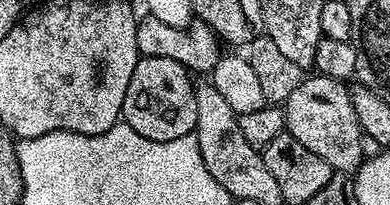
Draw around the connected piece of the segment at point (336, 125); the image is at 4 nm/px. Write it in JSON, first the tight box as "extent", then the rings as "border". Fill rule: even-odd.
{"extent":[282,75,366,175],"border":[[[319,75],[305,76],[294,95],[283,102],[282,108],[286,132],[314,151],[314,155],[326,159],[333,171],[352,175],[366,160],[366,138],[360,130],[358,115],[354,115],[354,103],[350,103],[350,89],[345,82]]]}

